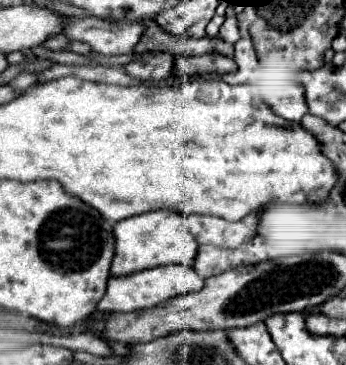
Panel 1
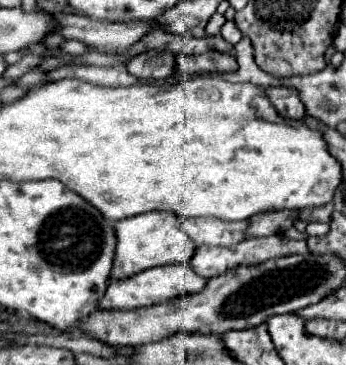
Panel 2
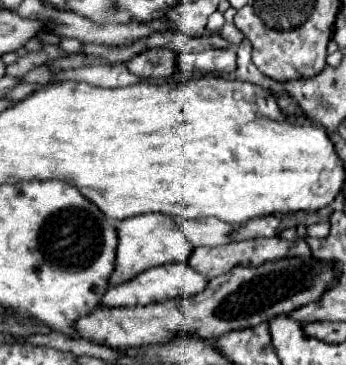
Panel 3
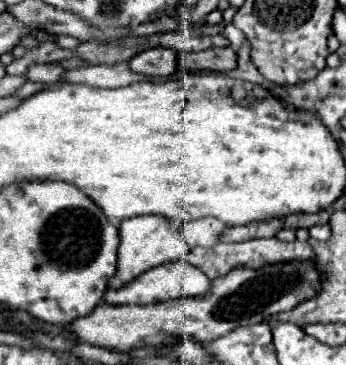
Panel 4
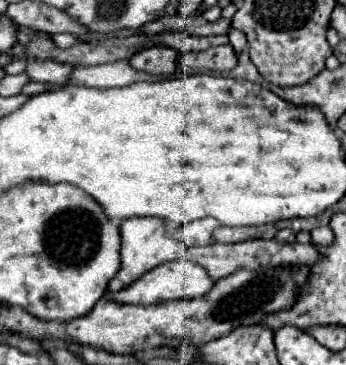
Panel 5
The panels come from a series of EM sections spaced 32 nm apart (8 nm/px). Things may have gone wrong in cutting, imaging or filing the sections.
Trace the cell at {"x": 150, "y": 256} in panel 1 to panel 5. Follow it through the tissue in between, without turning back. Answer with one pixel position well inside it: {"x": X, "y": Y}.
{"x": 146, "y": 244}

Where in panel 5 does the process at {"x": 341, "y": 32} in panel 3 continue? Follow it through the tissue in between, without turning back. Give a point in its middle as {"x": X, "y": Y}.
{"x": 345, "y": 26}

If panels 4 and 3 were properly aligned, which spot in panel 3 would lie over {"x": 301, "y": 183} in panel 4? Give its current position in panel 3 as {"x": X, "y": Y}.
{"x": 301, "y": 183}

